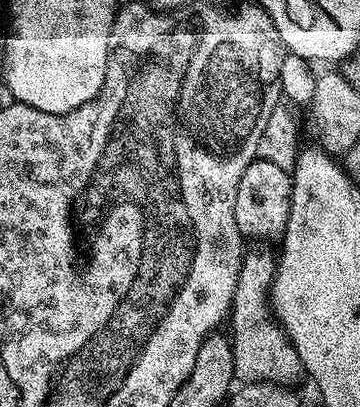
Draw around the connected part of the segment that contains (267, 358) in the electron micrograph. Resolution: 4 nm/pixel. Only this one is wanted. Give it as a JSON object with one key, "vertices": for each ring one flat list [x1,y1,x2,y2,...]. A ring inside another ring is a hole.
{"vertices":[[252,247,247,250,242,259,242,267,238,271,238,287,234,291,234,299,230,310,230,325,232,321,232,355,234,357,234,378,240,383,267,383,270,385,291,386,292,381,305,376,302,359,298,359,298,351,293,347,292,341,284,334,284,328,276,320,270,304,272,281,276,277,277,254,272,253,268,247]]}

